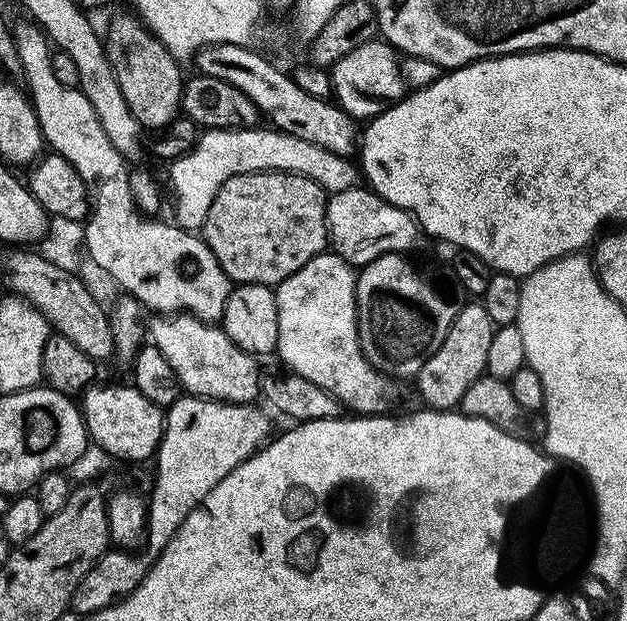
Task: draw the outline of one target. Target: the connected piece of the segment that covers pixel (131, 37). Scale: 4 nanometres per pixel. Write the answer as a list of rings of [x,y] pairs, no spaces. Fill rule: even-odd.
[[[134,17],[131,18],[117,19],[112,24],[111,35],[108,38],[106,36],[105,42],[113,59],[121,96],[129,106],[129,112],[144,131],[163,132],[172,125],[170,122],[175,117],[180,117],[185,77],[183,78],[182,72],[179,71],[180,63],[155,39],[154,34],[144,29]]]

